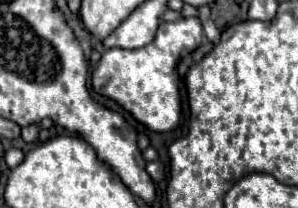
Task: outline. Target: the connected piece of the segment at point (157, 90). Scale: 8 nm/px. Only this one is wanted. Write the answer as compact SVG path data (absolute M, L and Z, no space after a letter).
M197 17L161 23L155 39L139 49L109 49L103 53L97 69L91 75L91 85L97 93L117 101L145 127L165 133L173 131L181 117L181 95L177 85L177 61L187 47L199 47L203 27Z

